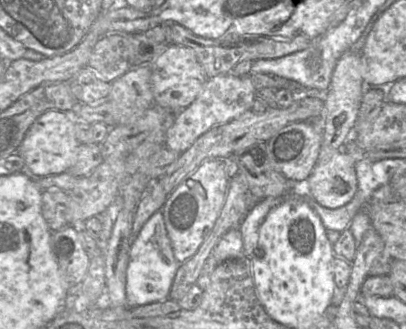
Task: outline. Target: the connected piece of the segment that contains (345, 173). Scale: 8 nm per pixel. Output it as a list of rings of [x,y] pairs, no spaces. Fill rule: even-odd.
[[[337,151],[325,163],[317,163],[307,178],[308,200],[312,198],[320,206],[328,209],[337,209],[347,204],[357,189],[355,160],[345,151]]]

